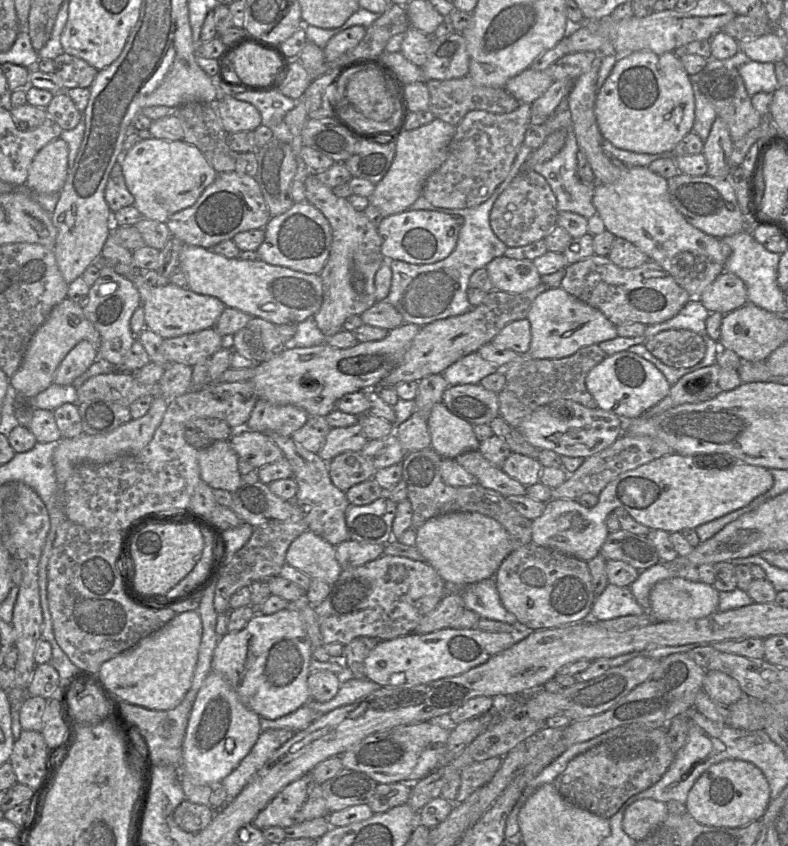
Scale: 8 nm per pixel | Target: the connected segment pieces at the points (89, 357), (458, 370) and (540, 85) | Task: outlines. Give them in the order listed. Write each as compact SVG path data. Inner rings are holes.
M80 341L59 364L53 375L53 383L61 386L72 385L96 358L98 358L98 350L89 341Z
M478 352L470 353L450 365L442 373L449 385L479 384L482 378L501 370L483 359Z
M528 68L509 79L503 88L520 104L532 104L553 82L553 78L547 71Z

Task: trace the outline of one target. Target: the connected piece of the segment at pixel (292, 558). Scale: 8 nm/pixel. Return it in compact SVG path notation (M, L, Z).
M306 530L289 546L286 563L305 573L333 585L342 568L335 557L335 546Z

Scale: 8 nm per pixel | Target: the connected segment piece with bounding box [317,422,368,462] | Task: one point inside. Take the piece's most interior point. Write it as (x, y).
(340, 439)

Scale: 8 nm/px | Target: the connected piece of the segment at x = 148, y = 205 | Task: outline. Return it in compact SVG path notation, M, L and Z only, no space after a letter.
M142 139L121 157L126 186L143 218L165 223L173 214L192 206L215 180L217 172L202 152L183 140Z

